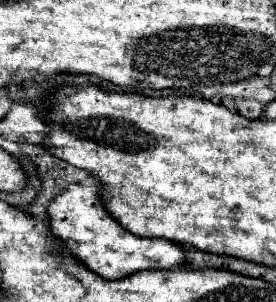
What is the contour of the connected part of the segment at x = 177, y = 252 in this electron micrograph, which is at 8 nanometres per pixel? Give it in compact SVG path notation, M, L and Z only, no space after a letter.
M69 184L47 208L51 218L51 232L65 242L65 246L93 272L103 278L117 280L141 270L173 270L187 264L185 248L161 238L139 238L127 232L103 206L101 186Z

